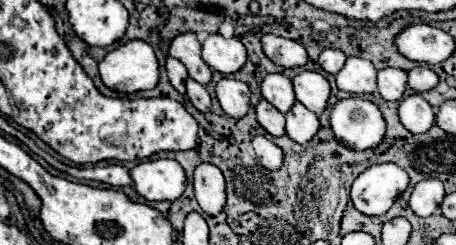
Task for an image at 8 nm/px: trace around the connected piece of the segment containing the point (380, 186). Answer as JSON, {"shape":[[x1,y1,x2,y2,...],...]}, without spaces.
{"shape":[[376,164,366,168,352,184,350,196,362,214,380,216,392,208,408,188,408,174,396,164]]}

